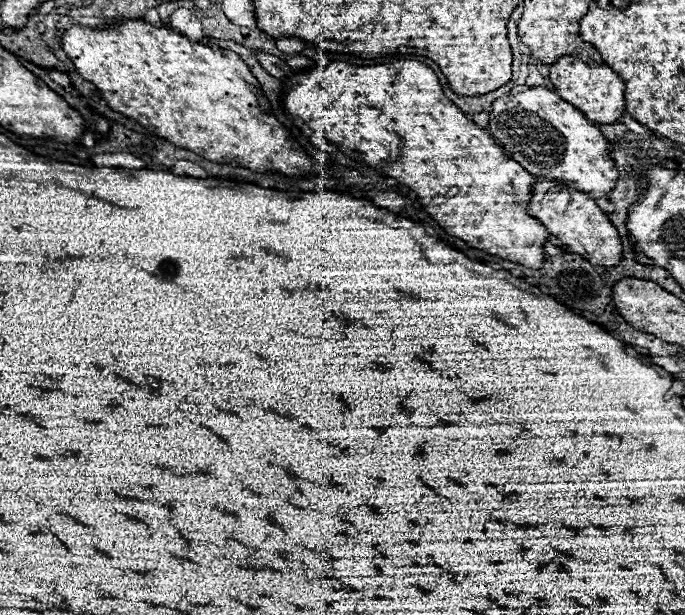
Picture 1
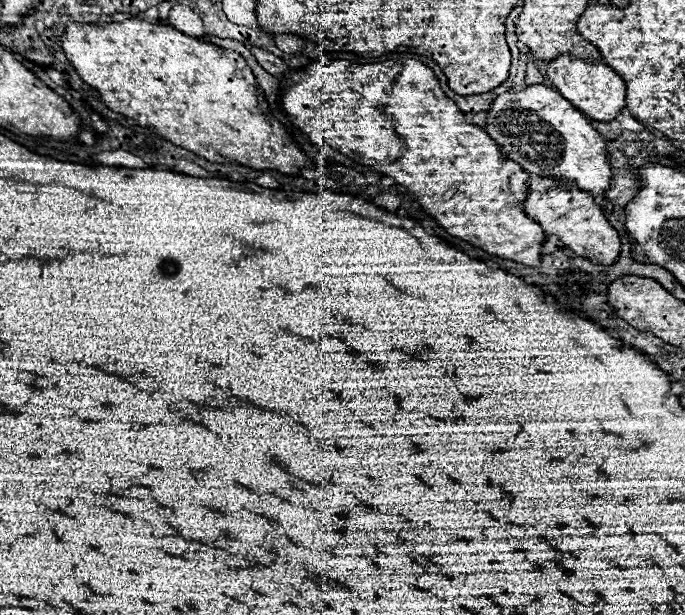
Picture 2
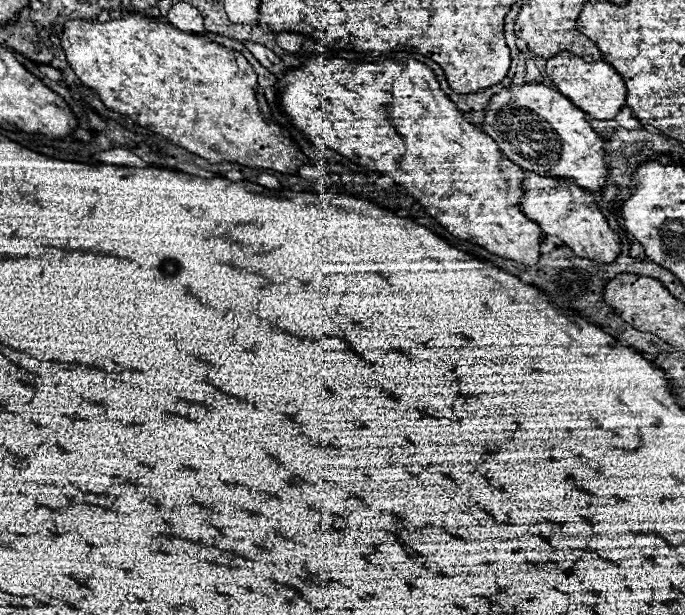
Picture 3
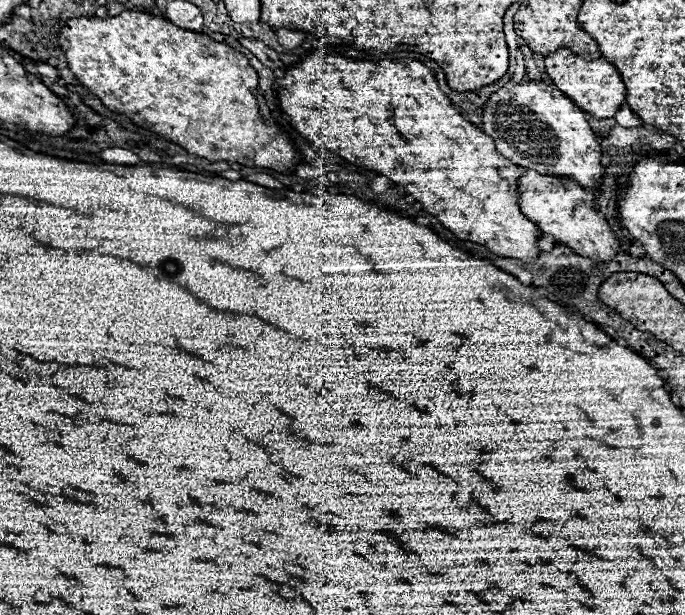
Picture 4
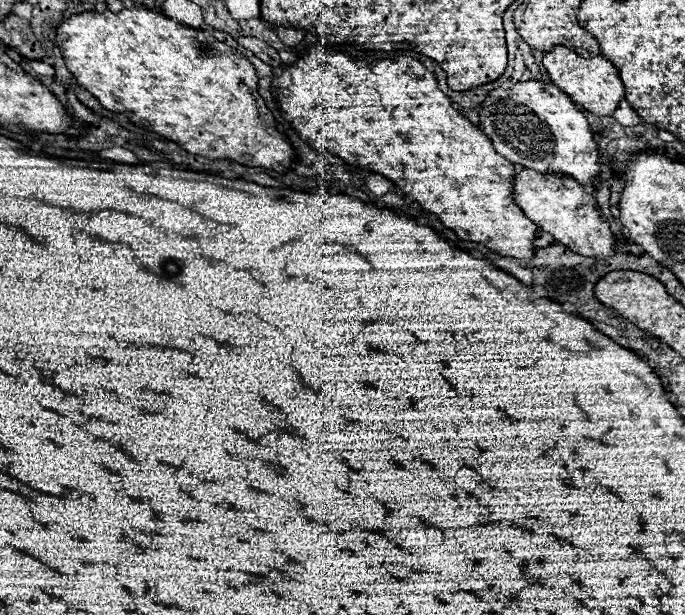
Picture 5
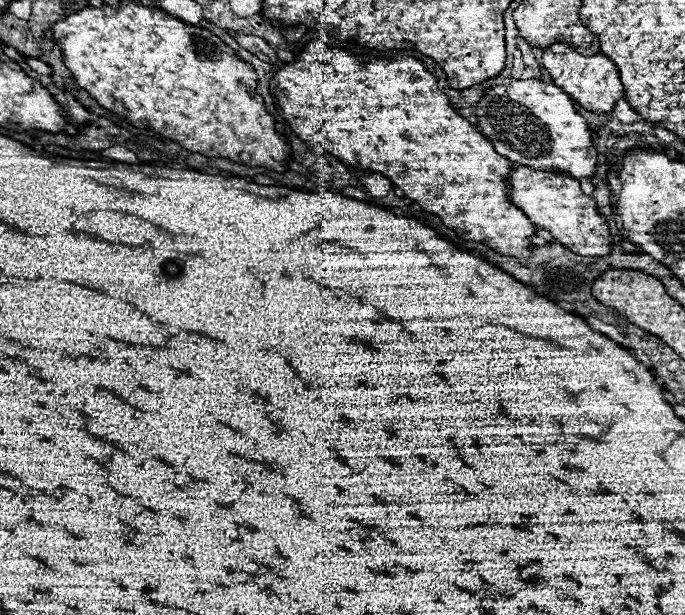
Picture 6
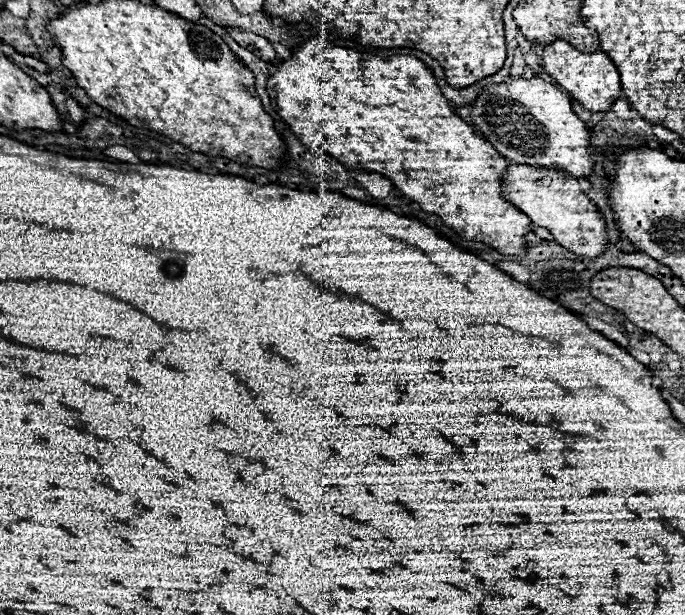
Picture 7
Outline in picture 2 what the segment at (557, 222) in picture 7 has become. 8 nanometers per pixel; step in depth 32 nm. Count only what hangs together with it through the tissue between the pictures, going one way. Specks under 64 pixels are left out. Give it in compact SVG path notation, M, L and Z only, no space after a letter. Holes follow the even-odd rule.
M530 174L528 194L524 200L524 212L532 220L536 220L546 234L558 236L566 248L580 254L582 258L588 258L590 262L612 264L620 256L618 232L608 224L606 216L602 214L600 206L594 202L592 194L580 190L568 180L542 178L542 176Z

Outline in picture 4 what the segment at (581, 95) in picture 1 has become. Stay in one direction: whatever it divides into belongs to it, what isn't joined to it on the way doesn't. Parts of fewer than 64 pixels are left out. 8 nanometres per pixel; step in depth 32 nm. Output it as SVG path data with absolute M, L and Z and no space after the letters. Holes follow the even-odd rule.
M560 48L544 58L544 66L558 90L562 90L576 106L580 106L584 112L590 112L594 118L612 118L626 98L626 88L620 74L604 58L584 60L568 48Z

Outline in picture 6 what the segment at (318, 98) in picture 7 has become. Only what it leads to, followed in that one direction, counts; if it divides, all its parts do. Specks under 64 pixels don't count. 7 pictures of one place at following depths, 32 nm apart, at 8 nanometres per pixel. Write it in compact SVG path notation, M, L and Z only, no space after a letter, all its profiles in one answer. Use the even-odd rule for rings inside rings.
M316 39L307 43L292 62L286 62L272 76L268 90L278 114L284 116L292 132L306 146L328 150L359 176L357 178L374 172L384 174L392 180L390 192L400 188L404 200L416 200L418 196L418 204L424 206L424 210L440 216L440 220L464 240L482 242L504 256L530 256L528 238L536 232L536 226L508 200L506 178L512 170L510 160L500 156L486 136L456 114L446 94L440 92L436 76L428 72L420 60L412 56L362 57L350 50L330 48L326 42Z

